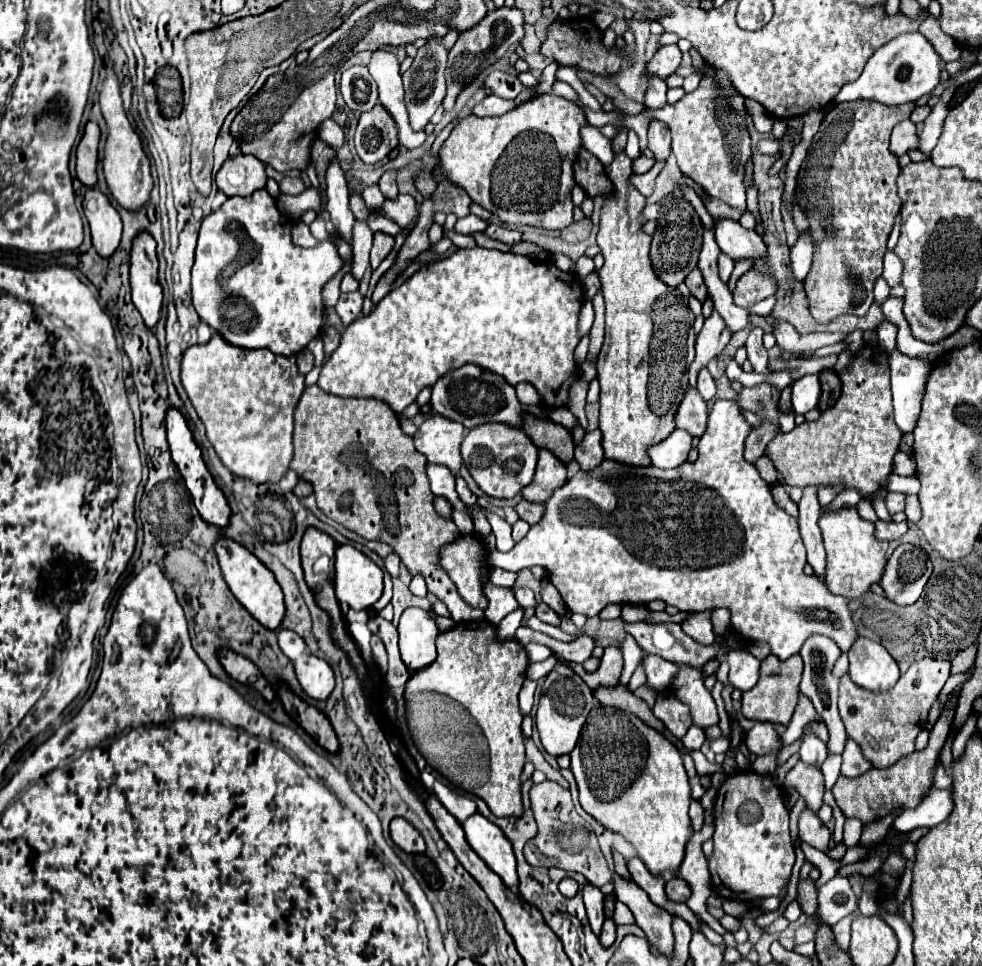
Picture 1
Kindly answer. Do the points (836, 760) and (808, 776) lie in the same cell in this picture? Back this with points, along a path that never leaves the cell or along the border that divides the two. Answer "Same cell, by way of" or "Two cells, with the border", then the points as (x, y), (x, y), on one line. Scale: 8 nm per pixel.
Two cells, with the border (820, 769), (824, 776), (825, 790)

